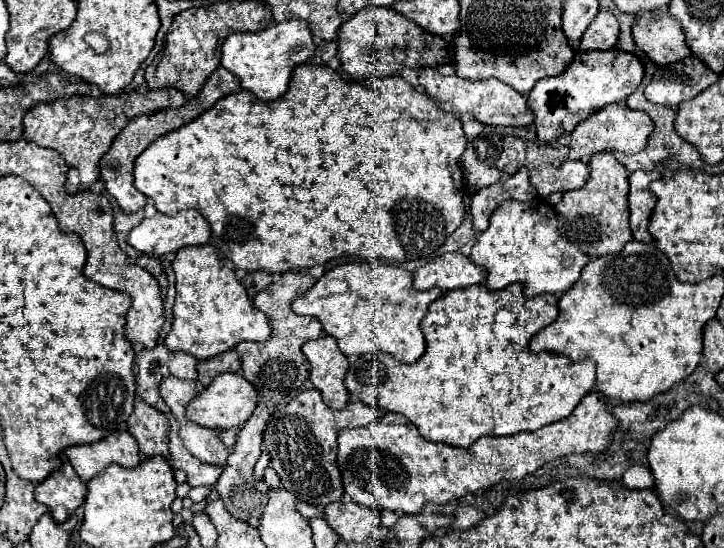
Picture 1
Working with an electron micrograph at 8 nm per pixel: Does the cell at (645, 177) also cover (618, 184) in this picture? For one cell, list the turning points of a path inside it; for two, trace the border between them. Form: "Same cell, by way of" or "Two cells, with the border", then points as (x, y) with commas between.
Two cells, with the border (629, 172), (629, 224), (633, 235), (633, 240)

